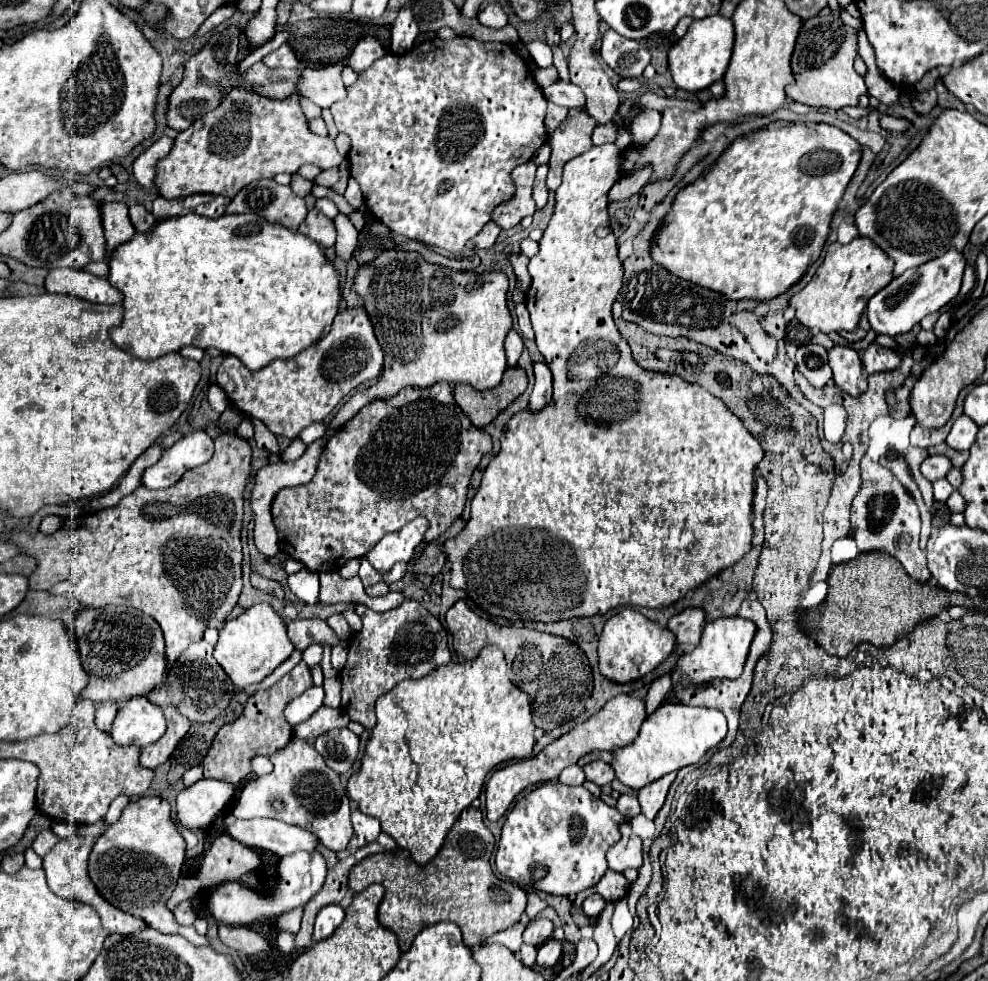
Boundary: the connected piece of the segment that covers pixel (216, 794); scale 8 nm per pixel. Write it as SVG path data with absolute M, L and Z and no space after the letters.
M218 779L196 781L176 797L176 815L186 829L204 829L234 795L230 783Z

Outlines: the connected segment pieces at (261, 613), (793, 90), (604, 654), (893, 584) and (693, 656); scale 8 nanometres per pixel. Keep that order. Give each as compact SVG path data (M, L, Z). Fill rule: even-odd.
M258 603L224 623L220 629L218 645L214 647L214 659L224 667L236 687L248 687L268 677L280 663L284 663L294 651L292 641L286 635L286 621L270 603Z
M832 13L828 17L806 19L798 33L790 61L794 85L786 87L786 95L810 107L842 109L846 105L858 105L858 97L866 93L866 87L864 77L860 77L852 67L856 47L858 47L856 31L844 25L838 15Z
M624 609L610 617L604 625L600 645L598 645L598 655L600 655L600 671L606 679L612 679L616 683L630 683L646 673L654 671L676 647L676 635L668 629L662 627L642 613L634 609Z
M880 551L860 553L856 559L832 567L830 577L828 577L826 601L822 607L818 605L818 607L802 613L802 627L808 635L812 635L816 639L816 643L826 653L836 655L836 657L846 657L856 645L866 643L866 641L876 647L894 645L900 637L908 635L908 631L912 631L912 627L916 627L916 623L924 623L924 619L936 617L940 611L944 611L950 605L946 599L952 599L952 597L954 597L954 593L942 589L934 581L928 581L928 583L914 581L900 567L900 563L888 553L880 553Z
M724 617L724 619L716 619L708 623L702 631L702 641L698 643L698 647L692 653L686 653L680 657L678 669L672 673L674 683L678 683L682 671L686 673L686 679L694 685L712 681L716 677L720 679L740 677L748 651L750 651L750 643L754 639L754 633L756 633L756 625L750 619L742 619L742 617Z

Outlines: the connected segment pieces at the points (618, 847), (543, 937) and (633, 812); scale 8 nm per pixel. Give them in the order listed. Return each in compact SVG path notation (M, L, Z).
M624 817L620 833L620 841L614 843L608 851L608 867L620 873L628 867L642 867L642 839L632 831L630 817Z
M534 919L530 921L530 925L524 931L524 943L540 947L542 943L546 943L552 937L552 921L550 919Z
M620 795L618 801L616 801L616 809L618 809L622 815L636 817L636 815L640 813L640 805L638 805L636 795Z

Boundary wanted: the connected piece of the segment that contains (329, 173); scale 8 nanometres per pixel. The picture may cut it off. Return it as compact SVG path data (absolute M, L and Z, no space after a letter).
M333 167L323 170L318 177L314 177L314 181L318 181L324 187L334 187L334 183L339 180L339 177L339 167Z

